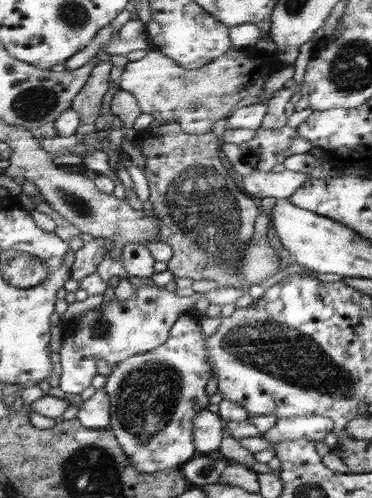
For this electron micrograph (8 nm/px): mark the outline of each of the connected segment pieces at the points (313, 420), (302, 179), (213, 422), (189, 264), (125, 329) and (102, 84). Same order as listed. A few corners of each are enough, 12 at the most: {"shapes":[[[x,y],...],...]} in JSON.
{"shapes":[[[320,415],[277,419],[262,434],[281,440],[323,440],[334,421]],[[260,172],[242,178],[248,195],[288,199],[309,174]],[[204,409],[193,420],[199,454],[217,454],[222,417]],[[212,132],[133,144],[172,274],[239,288],[258,206]],[[158,285],[86,311],[63,330],[57,393],[161,347],[202,293]],[[100,61],[73,100],[80,126],[101,115],[112,67]]]}

